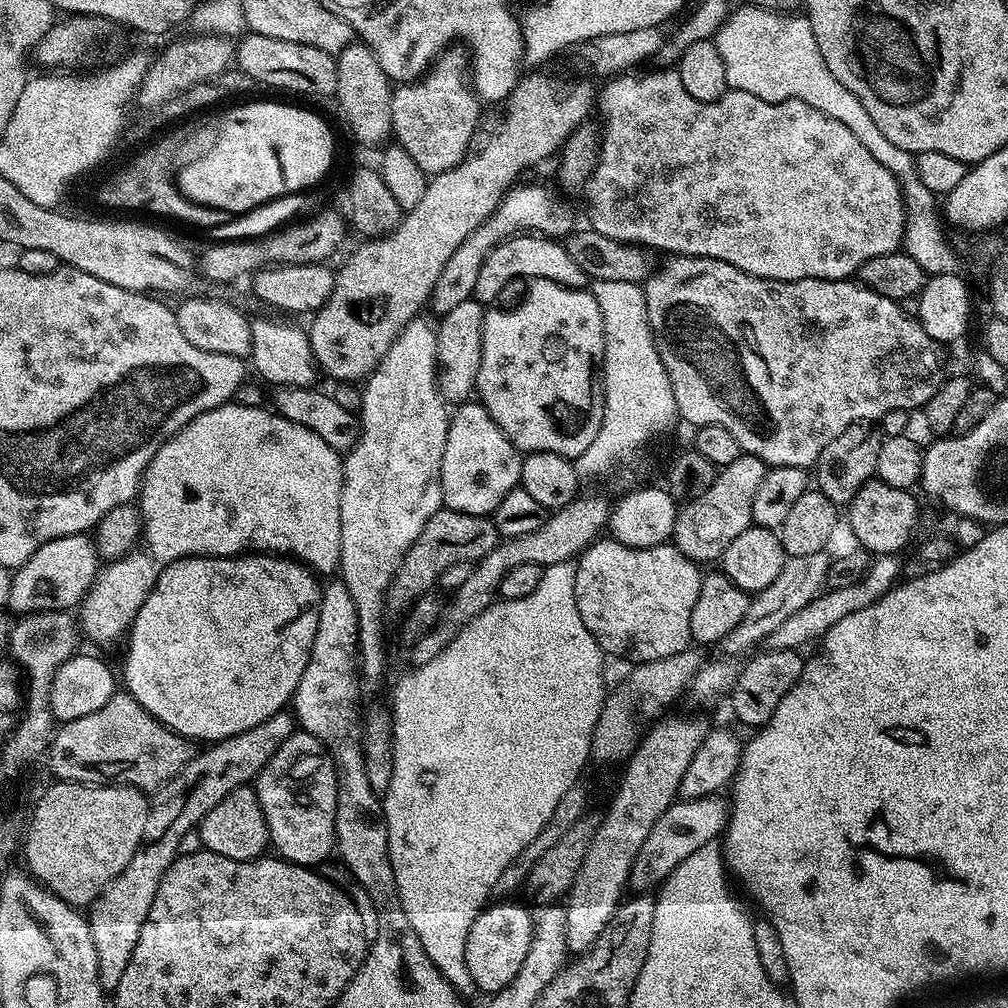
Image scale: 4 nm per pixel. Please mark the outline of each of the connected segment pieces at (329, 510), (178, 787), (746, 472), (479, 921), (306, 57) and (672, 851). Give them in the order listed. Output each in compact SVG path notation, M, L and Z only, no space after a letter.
M235 402L222 404L212 410L206 410L198 414L178 434L174 434L154 454L154 458L146 466L144 475L140 477L140 489L138 491L138 509L140 511L140 523L142 525L142 546L128 552L127 555L118 560L109 560L97 571L92 579L92 585L88 588L83 599L78 605L78 628L84 632L96 644L112 644L116 639L123 637L129 631L138 614L142 610L142 602L150 594L154 582L162 574L162 570L170 562L178 562L187 556L239 556L251 550L256 554L287 554L308 565L313 572L323 574L323 572L335 573L340 567L340 495L344 485L344 466L341 453L331 448L314 430L306 430L306 426L298 426L298 422L290 422L275 410L269 410L261 406L242 406Z
M285 710L266 718L266 722L258 722L258 726L250 726L250 730L242 730L242 734L209 743L205 752L197 751L180 775L162 785L160 791L151 797L140 851L130 858L126 870L122 870L118 878L102 889L86 912L90 934L100 959L100 986L105 993L116 991L126 966L130 966L130 954L138 942L140 926L146 922L146 914L150 912L160 879L176 860L182 834L195 829L200 819L210 814L210 810L214 810L214 806L218 806L226 794L251 785L266 762L270 762L278 746L282 746L282 742L286 742L293 731L293 713Z
M741 454L737 460L719 469L710 490L706 490L706 494L698 498L687 501L677 511L670 537L671 543L691 560L719 561L724 555L726 546L730 546L730 542L734 542L734 538L738 538L742 530L753 527L754 493L758 491L758 482L762 482L765 471L766 465L763 460L747 454Z
M510 902L489 903L483 912L474 918L474 926L470 926L464 933L464 949L466 950L466 970L470 970L470 978L477 989L481 988L484 994L491 994L502 990L502 986L510 986L514 982L514 974L526 959L526 950L530 950L532 937L532 912L524 909L520 904L506 904Z
M248 32L239 39L235 47L234 60L237 69L258 84L262 82L298 94L328 97L331 97L337 88L337 66L331 53L306 46L304 43L286 42L284 39Z
M719 795L703 796L701 800L677 799L671 804L654 822L654 830L650 830L650 838L642 842L642 850L638 850L638 858L634 858L632 875L630 877L630 888L636 894L648 894L659 889L664 879L673 872L698 846L706 846L713 843L723 833L730 811L729 805L720 801Z

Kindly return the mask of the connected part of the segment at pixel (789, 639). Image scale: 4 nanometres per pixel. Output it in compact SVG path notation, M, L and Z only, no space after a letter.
M895 555L876 556L870 563L867 573L858 583L852 583L850 586L827 589L816 596L810 603L792 614L772 634L768 635L764 641L767 651L774 649L801 649L802 645L813 640L821 639L828 632L835 622L840 622L849 614L854 614L857 610L865 609L881 599L891 589L899 579L902 572L902 566Z

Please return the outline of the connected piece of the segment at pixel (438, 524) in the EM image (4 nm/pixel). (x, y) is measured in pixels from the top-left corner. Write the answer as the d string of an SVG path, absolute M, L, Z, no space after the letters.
M441 507L434 513L422 534L412 543L400 560L400 565L390 583L390 596L403 606L411 605L421 596L431 593L440 583L440 576L456 562L481 560L498 543L495 524L488 516L471 516Z

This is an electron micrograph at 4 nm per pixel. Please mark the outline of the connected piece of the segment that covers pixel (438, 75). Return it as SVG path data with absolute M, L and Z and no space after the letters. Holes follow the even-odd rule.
M441 59L423 78L401 84L392 93L392 136L427 174L445 172L464 161L482 120L481 101L460 81L460 64ZM437 67L437 68L436 68ZM436 68L436 69L435 69ZM469 92L469 93L468 93Z

